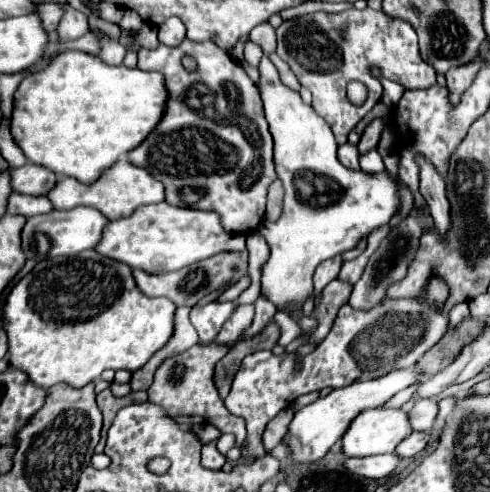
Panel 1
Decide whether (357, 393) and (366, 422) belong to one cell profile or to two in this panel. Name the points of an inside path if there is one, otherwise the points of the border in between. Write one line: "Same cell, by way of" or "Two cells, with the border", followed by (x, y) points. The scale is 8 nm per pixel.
Two cells, with the border (340, 443), (355, 417), (358, 417), (366, 410), (384, 407)

